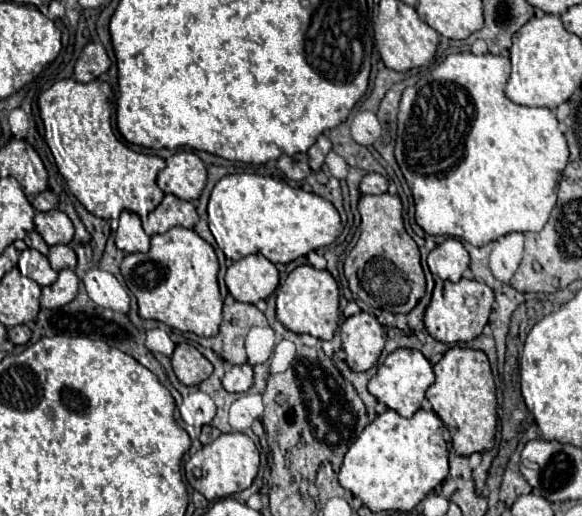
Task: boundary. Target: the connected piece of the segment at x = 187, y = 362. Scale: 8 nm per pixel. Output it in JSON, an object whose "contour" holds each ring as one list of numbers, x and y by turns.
{"contour":[[177,345,171,355,171,365,177,379,183,385,199,385,213,373,213,365,193,347,193,345]]}

